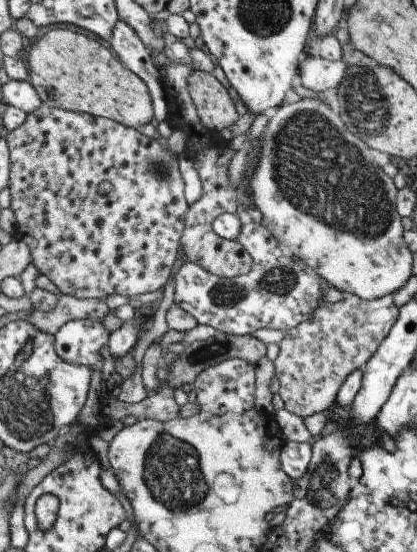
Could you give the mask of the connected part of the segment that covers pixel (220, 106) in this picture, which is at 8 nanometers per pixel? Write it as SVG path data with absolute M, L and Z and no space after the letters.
M191 71L191 99L199 107L201 125L208 131L218 133L235 123L237 113L229 99L227 89L209 72Z

